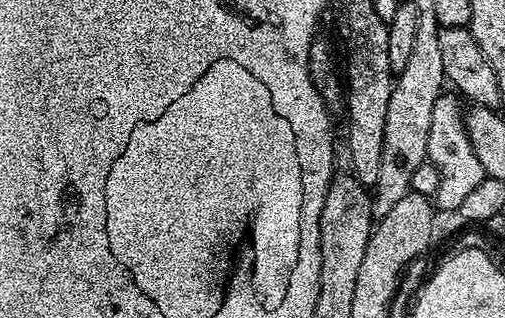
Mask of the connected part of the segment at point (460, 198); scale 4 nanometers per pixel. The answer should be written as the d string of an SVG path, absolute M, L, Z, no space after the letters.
M440 95L436 98L436 106L432 106L432 127L428 129L426 158L436 166L436 170L440 170L440 190L436 204L441 211L443 208L451 214L457 213L460 202L464 202L467 194L487 178L480 158L476 158L476 150L472 150L472 142L466 133L464 104L457 95Z

